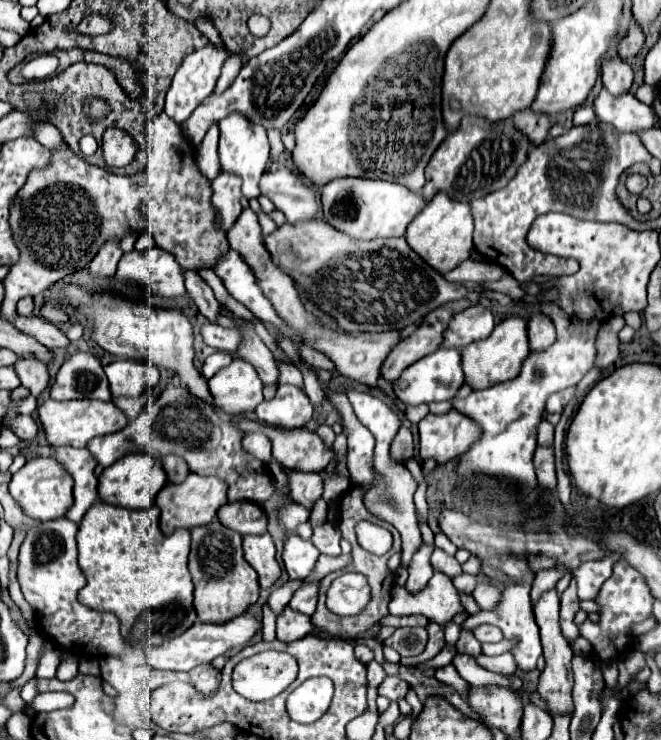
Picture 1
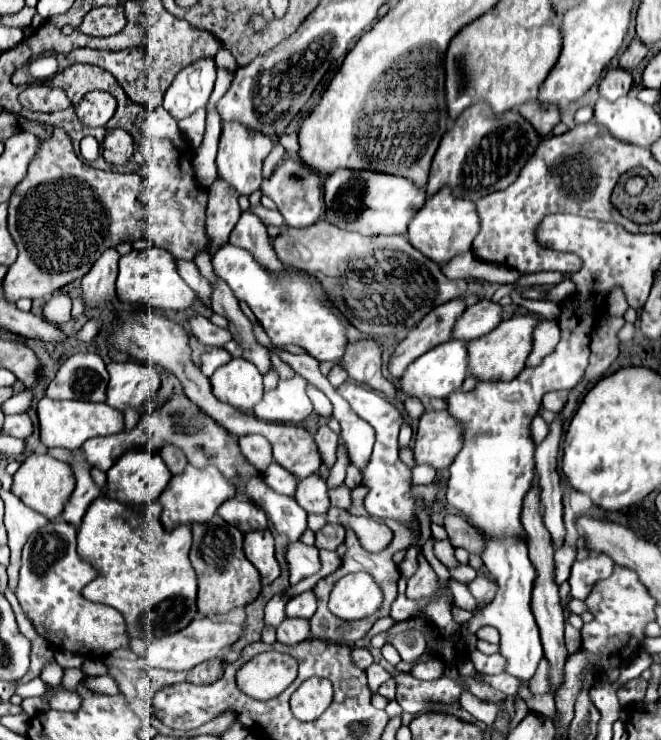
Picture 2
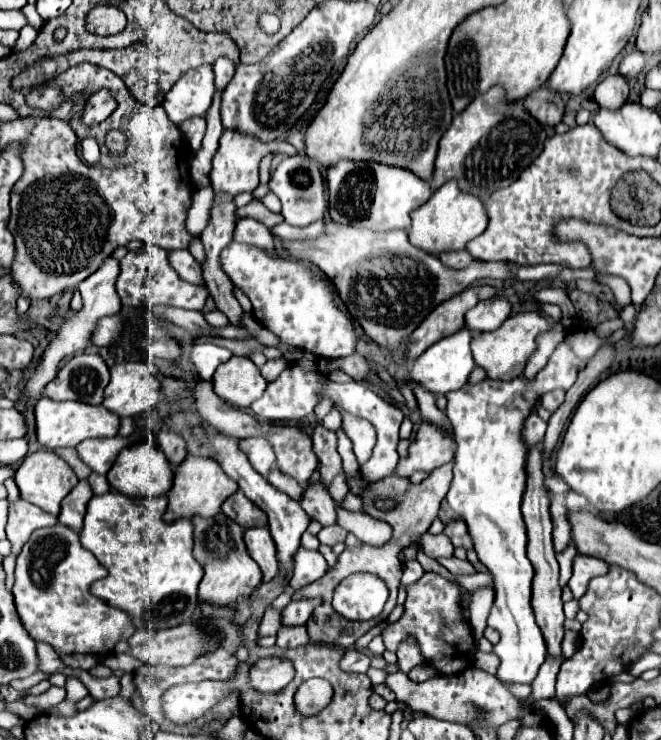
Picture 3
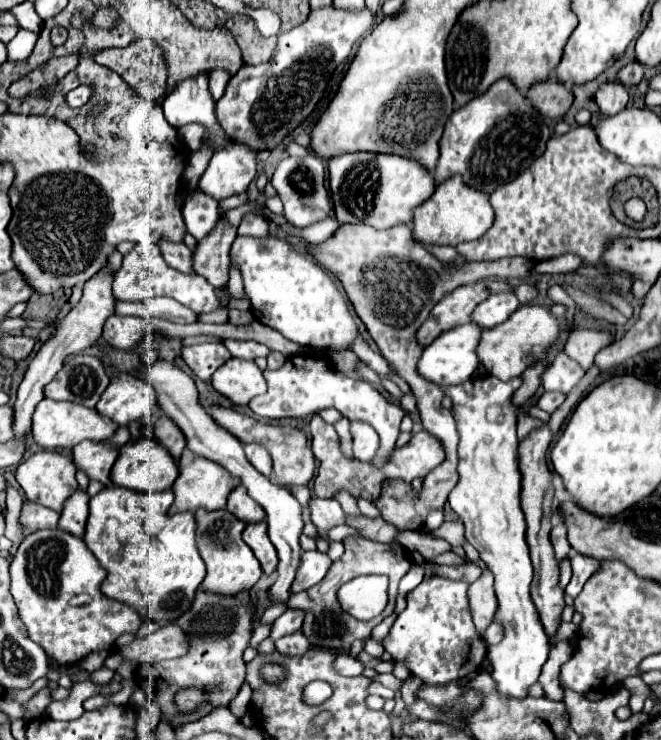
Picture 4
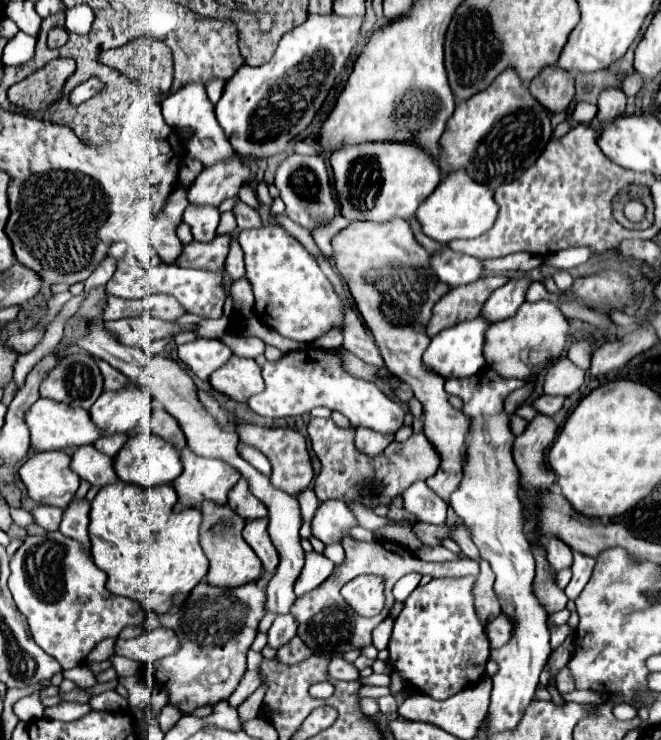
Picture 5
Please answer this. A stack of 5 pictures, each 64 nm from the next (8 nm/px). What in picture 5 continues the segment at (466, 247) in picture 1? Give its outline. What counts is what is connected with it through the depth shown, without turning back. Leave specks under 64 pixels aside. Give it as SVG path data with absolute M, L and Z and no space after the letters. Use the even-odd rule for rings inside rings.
M464 168L450 172L442 178L438 188L420 204L416 218L422 224L422 232L432 240L446 244L456 238L476 238L492 228L498 216L498 202L494 200L494 190L482 182L476 182Z

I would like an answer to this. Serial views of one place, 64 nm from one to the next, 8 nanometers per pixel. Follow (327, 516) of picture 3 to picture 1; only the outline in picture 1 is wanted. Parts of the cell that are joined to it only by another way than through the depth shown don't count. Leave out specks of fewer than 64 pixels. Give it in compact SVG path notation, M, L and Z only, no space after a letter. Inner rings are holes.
M288 472L290 482L290 498L296 504L302 504L306 508L314 508L314 502L322 498L322 476L316 472Z

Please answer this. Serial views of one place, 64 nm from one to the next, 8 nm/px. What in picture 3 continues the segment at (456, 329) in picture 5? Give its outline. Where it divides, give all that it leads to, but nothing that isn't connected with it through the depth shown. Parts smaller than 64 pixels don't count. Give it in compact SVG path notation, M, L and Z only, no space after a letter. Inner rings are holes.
M460 328L458 332L438 340L422 356L418 356L414 360L412 370L410 370L410 378L414 382L422 384L424 388L430 388L430 392L438 392L438 394L446 394L450 390L462 388L468 382L468 376L476 366L474 358L472 358L470 342L472 342L472 330L468 330L468 328Z

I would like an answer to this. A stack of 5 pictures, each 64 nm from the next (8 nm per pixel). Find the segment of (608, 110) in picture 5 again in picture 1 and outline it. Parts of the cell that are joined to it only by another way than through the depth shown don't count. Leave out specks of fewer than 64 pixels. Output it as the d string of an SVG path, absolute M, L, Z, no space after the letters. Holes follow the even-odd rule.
M604 60L602 64L602 84L612 96L626 94L632 86L632 68L624 60Z

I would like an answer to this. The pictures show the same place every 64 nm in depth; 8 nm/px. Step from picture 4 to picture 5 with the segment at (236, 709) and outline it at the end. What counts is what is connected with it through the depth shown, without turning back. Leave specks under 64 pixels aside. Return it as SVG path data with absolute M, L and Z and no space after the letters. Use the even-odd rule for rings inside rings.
M260 652L247 653L247 668L236 690L231 694L228 703L233 708L238 708L262 684L262 666L264 656Z

